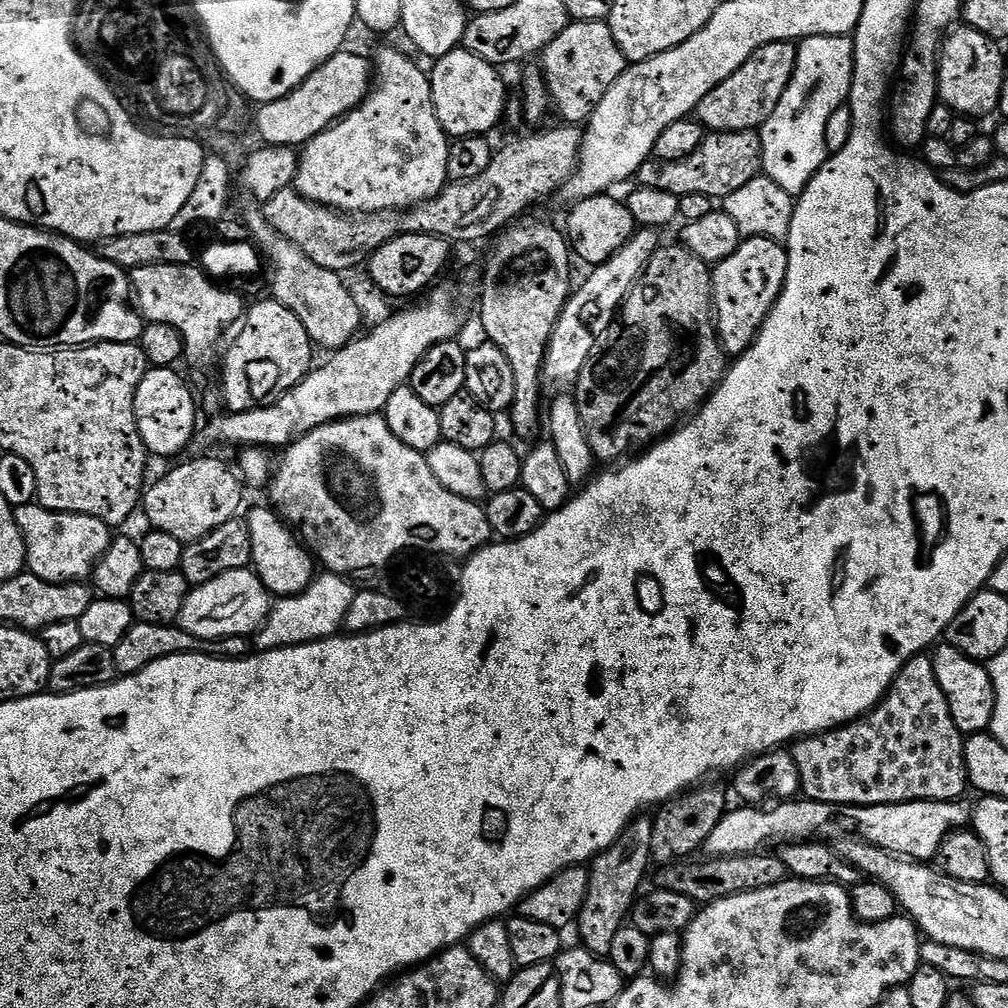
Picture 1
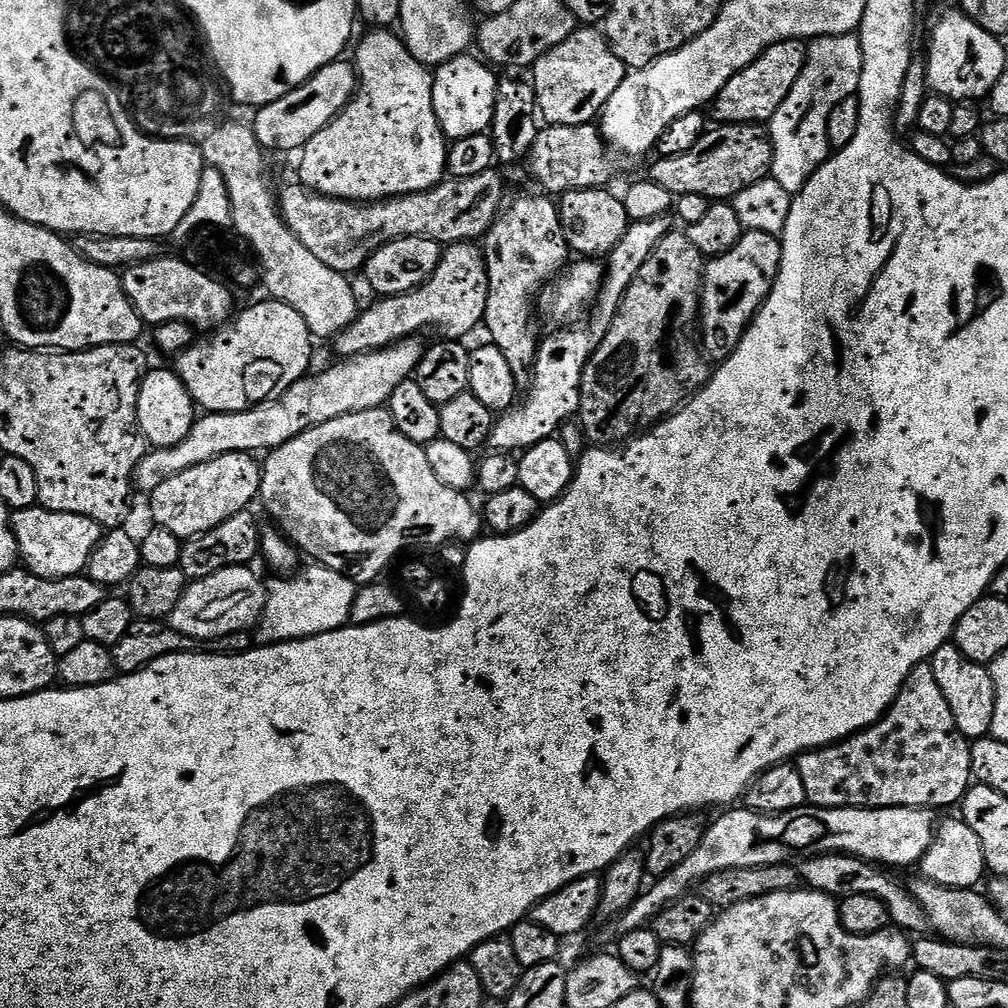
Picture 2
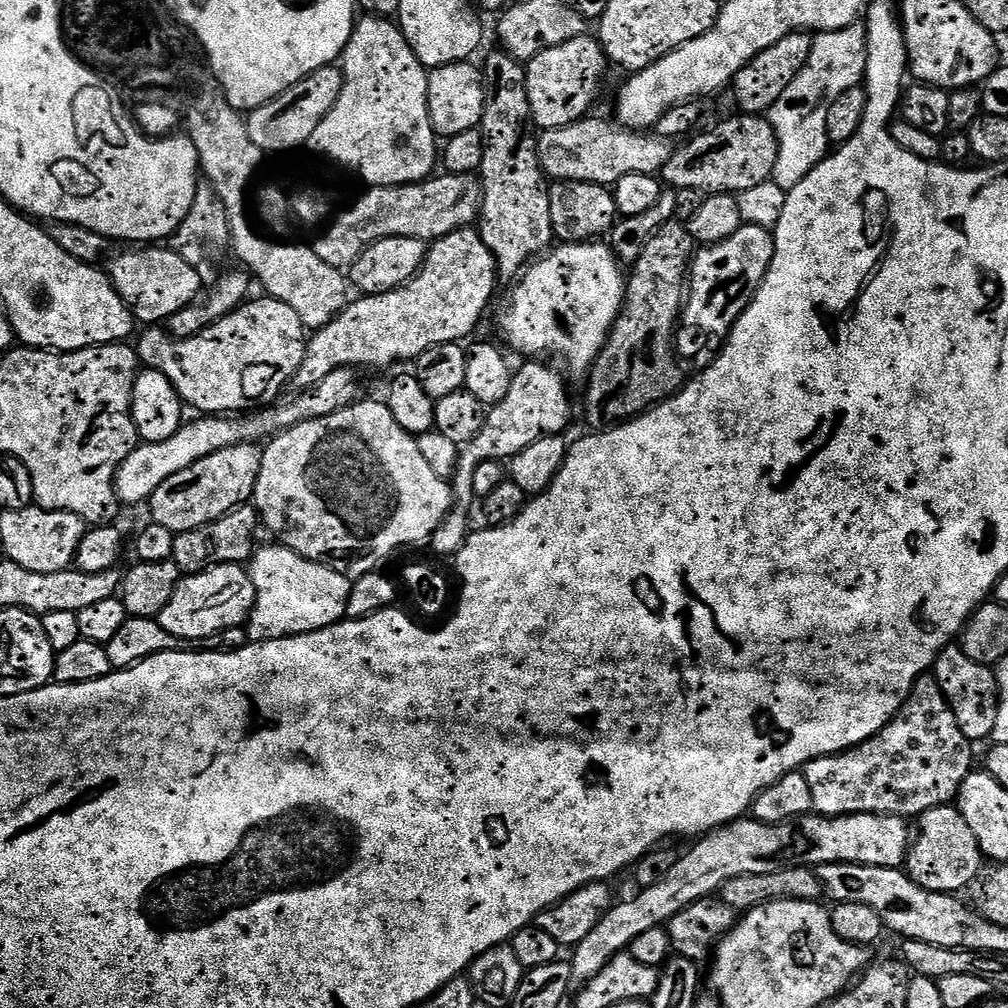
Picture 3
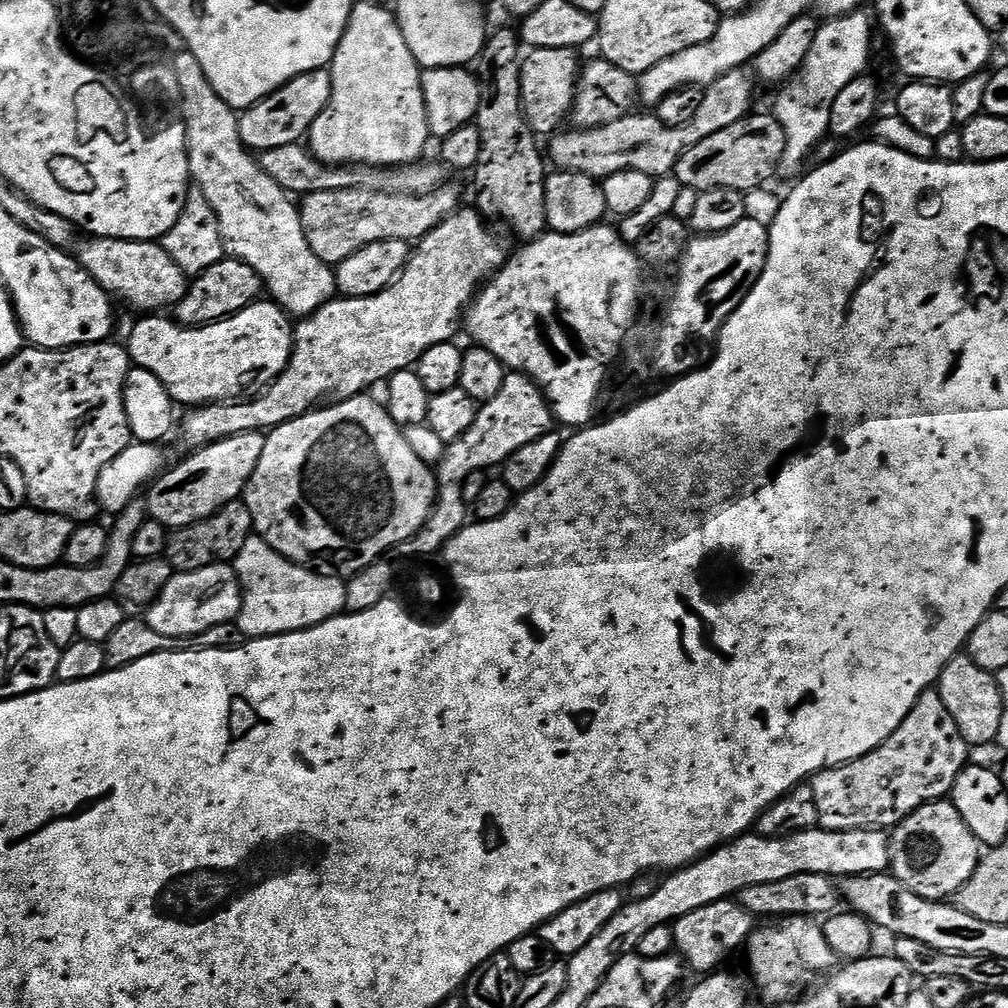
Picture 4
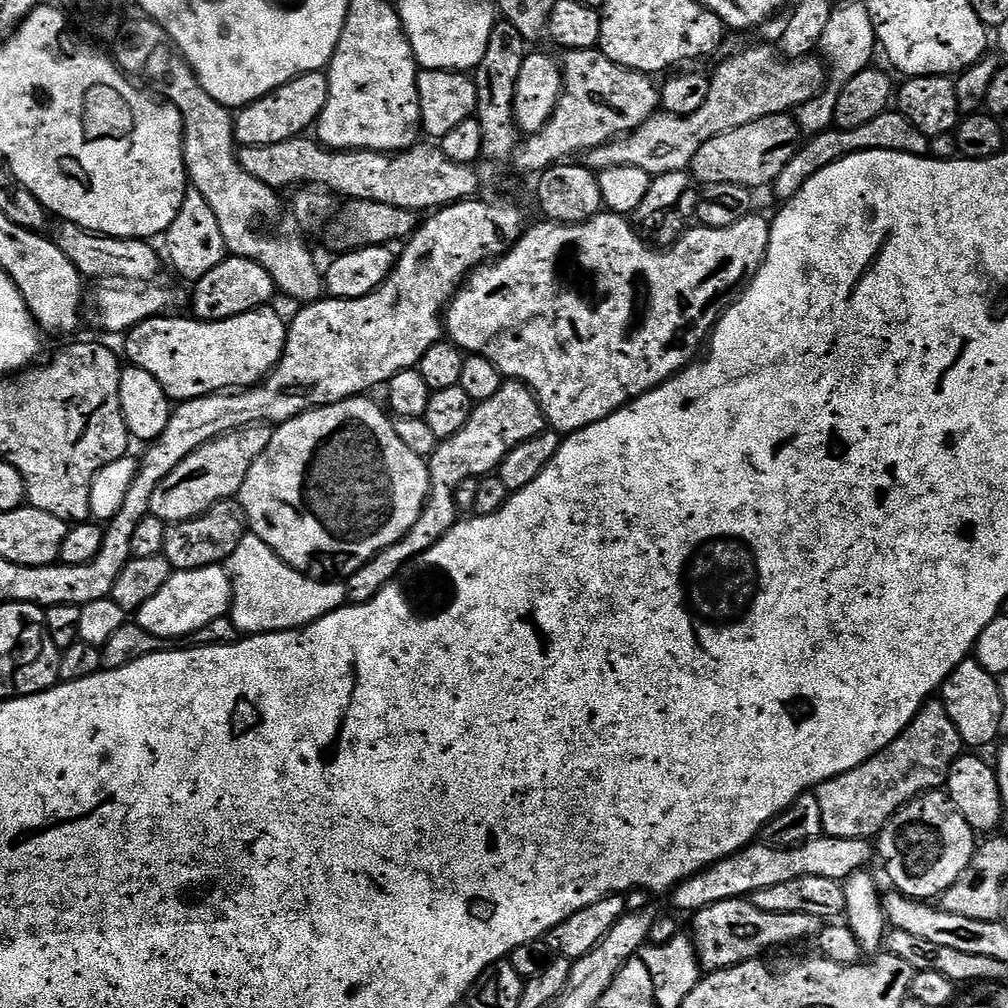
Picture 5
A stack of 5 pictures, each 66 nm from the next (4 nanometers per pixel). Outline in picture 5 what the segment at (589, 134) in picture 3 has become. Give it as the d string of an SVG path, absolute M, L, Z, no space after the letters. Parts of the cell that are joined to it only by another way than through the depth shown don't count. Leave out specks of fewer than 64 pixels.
M744 48L734 53L710 72L710 94L697 112L671 116L663 110L657 111L634 131L583 153L584 167L598 174L610 170L610 166L638 166L638 170L646 170L646 174L653 177L688 172L694 154L698 154L698 149L706 146L710 138L718 138L718 134L726 134L726 130L738 130L738 126L746 126L746 122L758 122L758 118L779 112L791 113L824 91L826 65L823 59L809 54L790 60L772 48Z

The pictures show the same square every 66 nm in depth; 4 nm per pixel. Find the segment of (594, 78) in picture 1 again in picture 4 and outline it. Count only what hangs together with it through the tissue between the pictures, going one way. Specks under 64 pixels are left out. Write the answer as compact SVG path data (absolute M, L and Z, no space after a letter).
M533 48L523 57L522 106L524 107L524 117L527 118L528 125L536 133L537 137L544 138L544 136L548 135L548 137L551 137L557 131L555 128L563 120L567 121L569 119L572 103L576 100L576 86L580 83L580 73L582 71L582 60L579 60L576 56L579 55L577 49L574 48L559 48L558 50Z

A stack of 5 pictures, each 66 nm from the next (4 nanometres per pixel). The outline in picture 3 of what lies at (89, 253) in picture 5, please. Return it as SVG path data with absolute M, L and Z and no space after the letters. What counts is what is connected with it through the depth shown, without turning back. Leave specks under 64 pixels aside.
M144 246L141 252L124 252L121 256L113 255L107 261L106 271L125 304L132 310L132 315L137 321L145 320L148 326L156 326L161 322L167 322L178 310L182 310L188 304L193 304L201 295L200 276L198 268L184 261L179 253L168 246Z

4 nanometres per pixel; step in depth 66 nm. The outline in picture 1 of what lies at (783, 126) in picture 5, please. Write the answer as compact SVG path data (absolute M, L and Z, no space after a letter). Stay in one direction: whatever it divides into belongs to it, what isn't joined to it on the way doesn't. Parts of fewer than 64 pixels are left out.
M759 131L754 132L708 132L702 146L690 154L690 158L682 158L682 162L662 162L650 158L642 162L636 171L634 180L641 188L650 190L666 190L666 194L682 197L686 194L706 194L713 198L723 198L755 181L761 175L762 142Z

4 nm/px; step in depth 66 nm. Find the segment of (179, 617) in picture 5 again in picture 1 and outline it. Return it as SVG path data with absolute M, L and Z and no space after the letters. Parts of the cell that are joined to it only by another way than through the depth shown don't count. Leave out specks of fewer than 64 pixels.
M251 567L230 570L210 582L195 585L182 606L178 627L203 640L221 640L227 636L251 637L266 622L274 603L264 583Z

